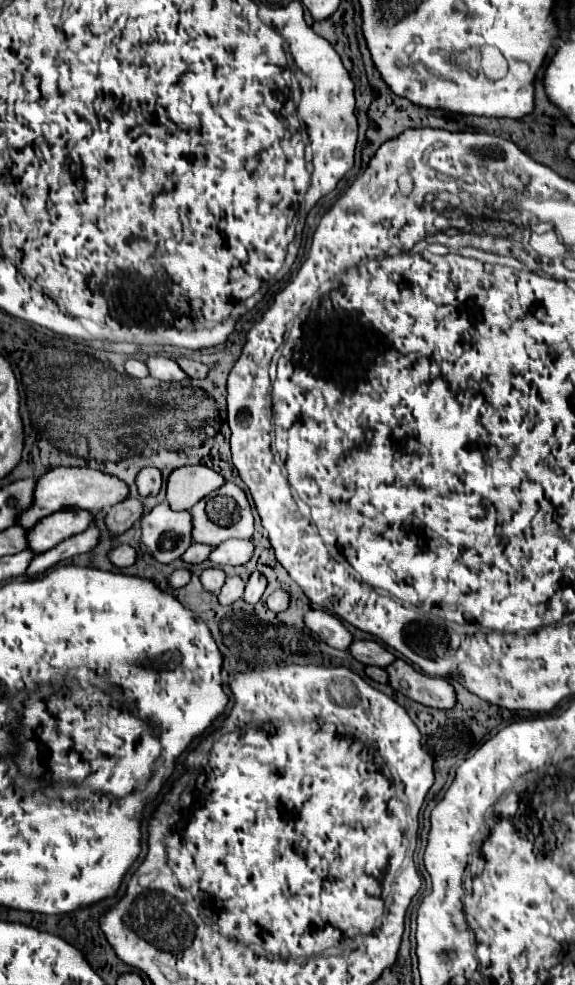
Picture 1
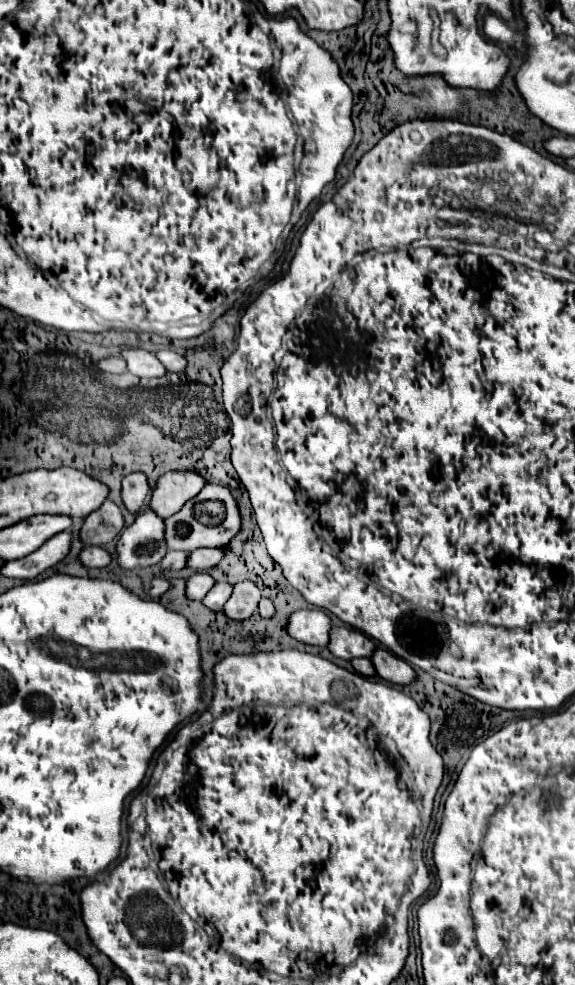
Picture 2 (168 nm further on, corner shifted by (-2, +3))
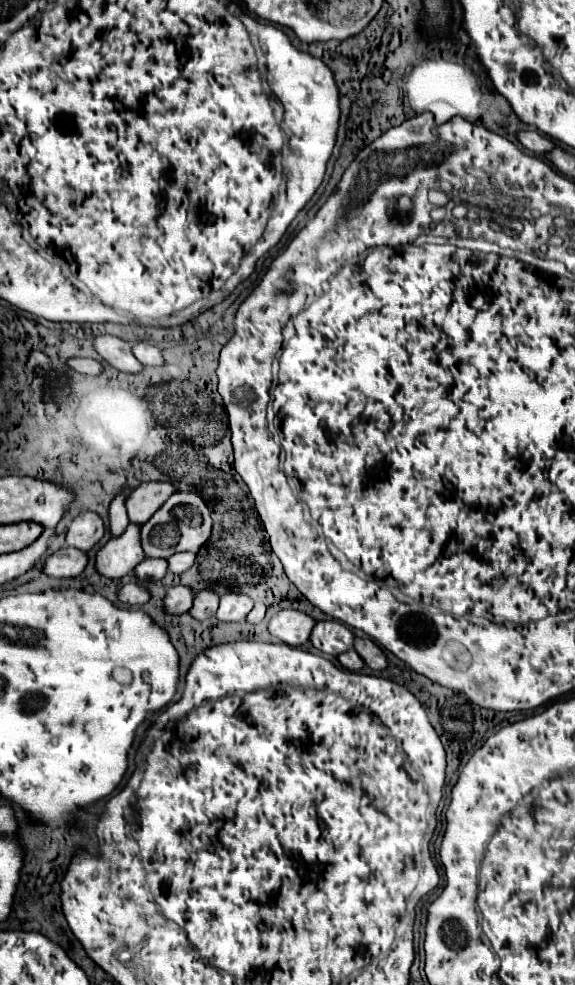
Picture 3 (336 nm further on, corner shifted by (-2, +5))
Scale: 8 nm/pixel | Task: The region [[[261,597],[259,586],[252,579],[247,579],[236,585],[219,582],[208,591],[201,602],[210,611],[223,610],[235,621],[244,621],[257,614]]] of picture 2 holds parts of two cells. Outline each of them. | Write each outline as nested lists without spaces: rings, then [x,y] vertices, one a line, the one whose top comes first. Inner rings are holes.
[[[252,579],[243,580],[233,585],[232,595],[224,603],[223,611],[235,621],[244,621],[257,614],[261,597],[259,586]]]
[[[219,582],[208,591],[208,594],[201,600],[210,611],[220,611],[224,609],[224,603],[232,595],[233,585],[228,582]]]

